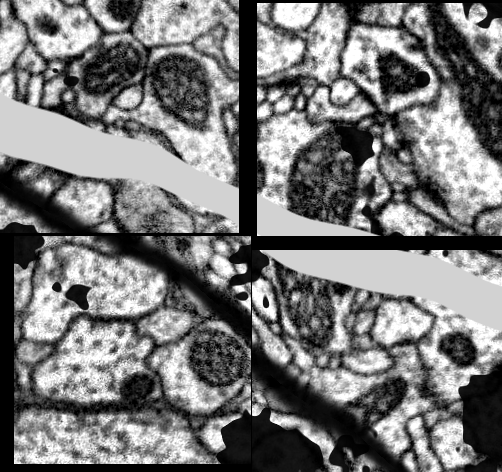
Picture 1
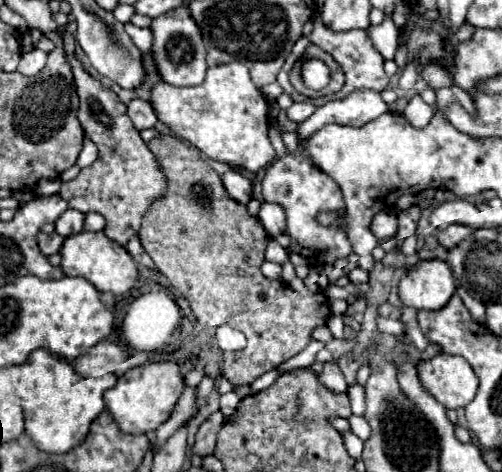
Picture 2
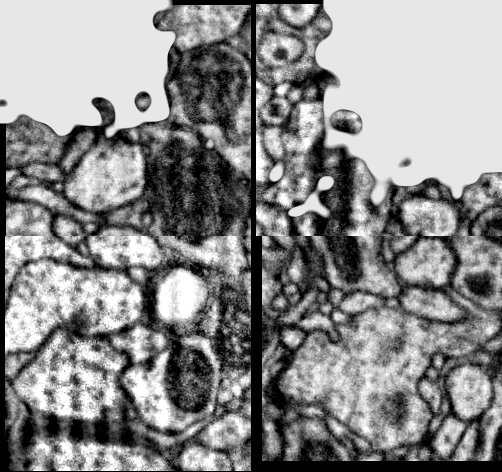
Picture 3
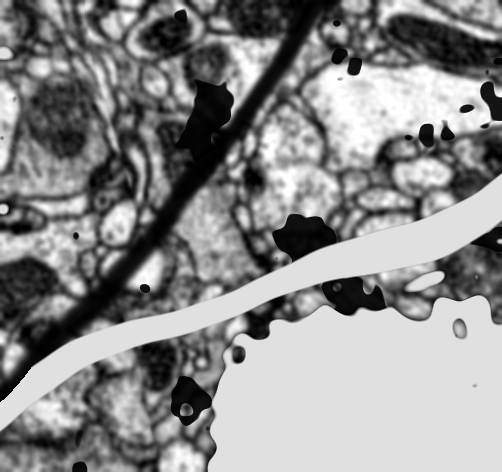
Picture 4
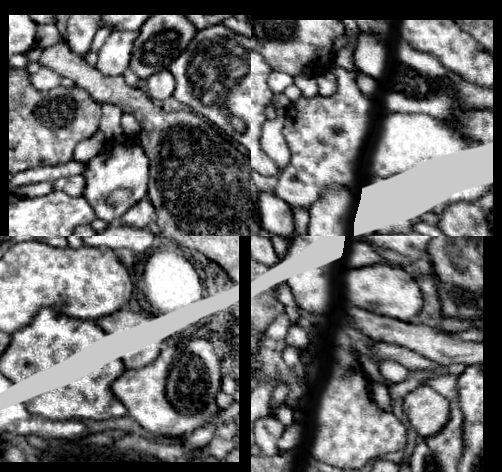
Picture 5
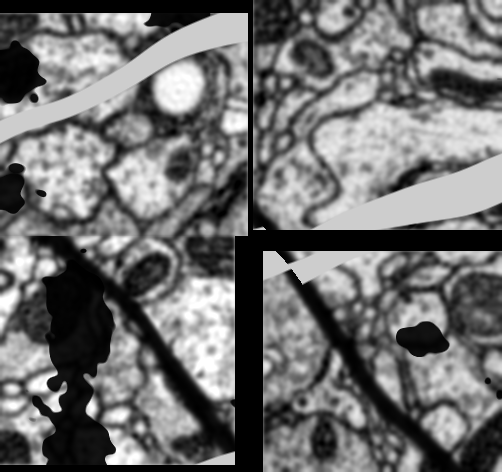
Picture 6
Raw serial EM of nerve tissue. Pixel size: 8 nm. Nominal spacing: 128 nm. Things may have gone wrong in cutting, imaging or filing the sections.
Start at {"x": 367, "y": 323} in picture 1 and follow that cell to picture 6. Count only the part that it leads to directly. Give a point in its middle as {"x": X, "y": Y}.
{"x": 431, "y": 276}

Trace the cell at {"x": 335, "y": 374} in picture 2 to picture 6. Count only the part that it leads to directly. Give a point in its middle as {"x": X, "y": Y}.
{"x": 327, "y": 396}

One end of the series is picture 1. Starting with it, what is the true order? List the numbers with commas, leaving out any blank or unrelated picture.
1, 3, 5, 4, 6, 2

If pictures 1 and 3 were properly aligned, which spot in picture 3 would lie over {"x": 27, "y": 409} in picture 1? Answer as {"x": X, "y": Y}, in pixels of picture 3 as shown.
{"x": 14, "y": 413}

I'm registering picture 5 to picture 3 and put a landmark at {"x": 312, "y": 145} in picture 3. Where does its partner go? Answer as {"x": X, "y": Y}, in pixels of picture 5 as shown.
{"x": 314, "y": 142}

